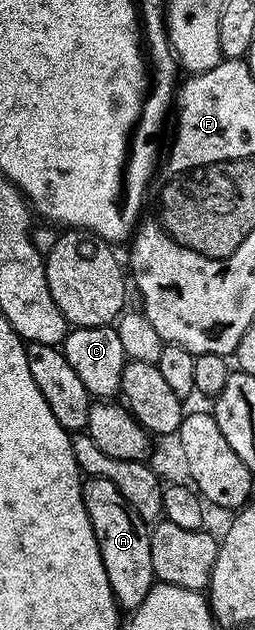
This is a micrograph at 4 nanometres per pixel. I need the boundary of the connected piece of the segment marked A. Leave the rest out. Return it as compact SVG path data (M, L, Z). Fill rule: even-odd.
M85 477L81 485L81 503L95 531L99 555L103 559L113 597L122 610L137 609L155 582L151 567L150 526L134 511L131 503L123 499L119 487L115 487L111 479Z

